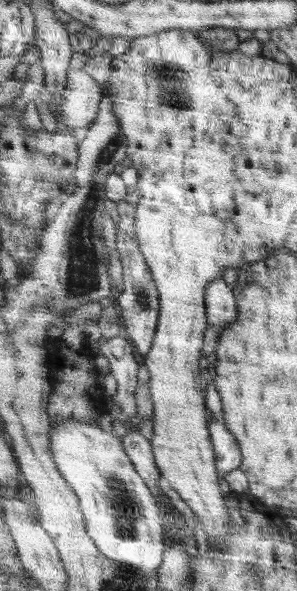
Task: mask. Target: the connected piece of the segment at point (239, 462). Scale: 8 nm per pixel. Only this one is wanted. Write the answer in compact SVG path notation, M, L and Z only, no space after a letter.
M226 422L211 423L211 433L213 434L213 443L217 450L217 465L219 472L228 476L230 472L241 468L243 465L244 455L233 430L228 428Z

